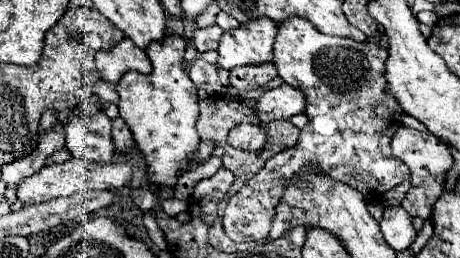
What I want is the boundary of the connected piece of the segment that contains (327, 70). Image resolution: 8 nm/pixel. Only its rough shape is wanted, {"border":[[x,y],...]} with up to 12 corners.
{"border":[[278,23],[274,65],[308,125],[230,197],[236,241],[268,235],[284,179],[322,169],[378,199],[400,105],[386,49]]}

